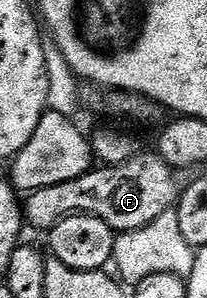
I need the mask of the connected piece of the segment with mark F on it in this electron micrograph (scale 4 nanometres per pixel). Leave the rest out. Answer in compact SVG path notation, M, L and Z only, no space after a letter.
M140 153L121 165L104 165L92 168L87 174L68 183L54 184L26 195L22 203L26 225L35 230L49 232L61 220L74 214L88 214L97 220L105 220L116 232L137 230L153 224L166 210L175 210L181 193L180 175L165 164L158 153Z

